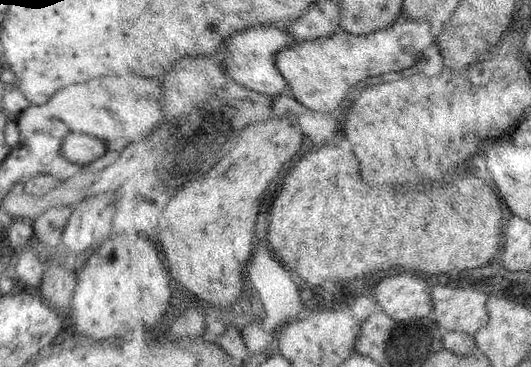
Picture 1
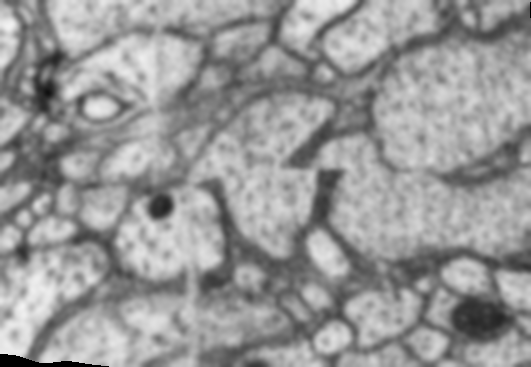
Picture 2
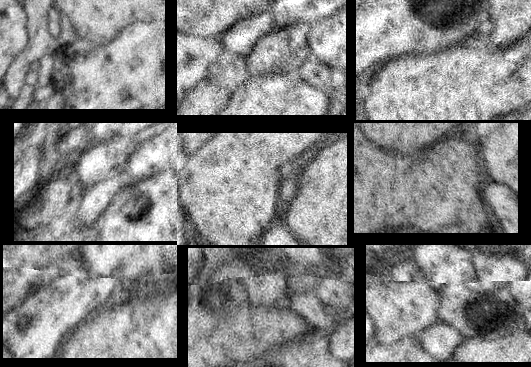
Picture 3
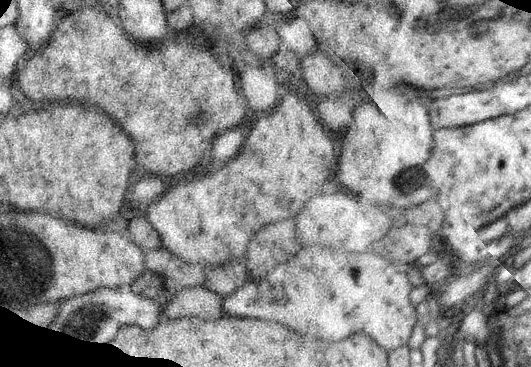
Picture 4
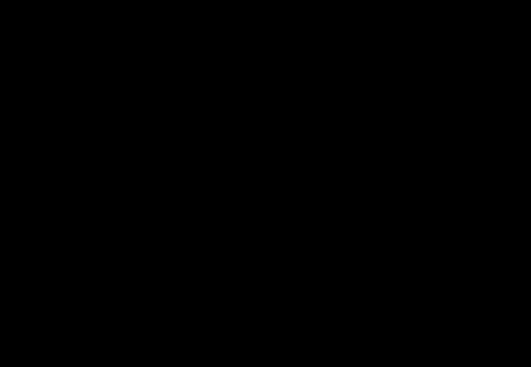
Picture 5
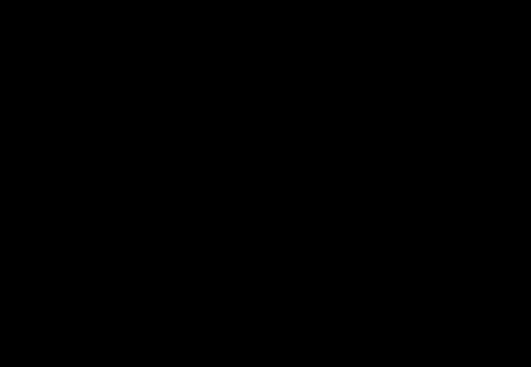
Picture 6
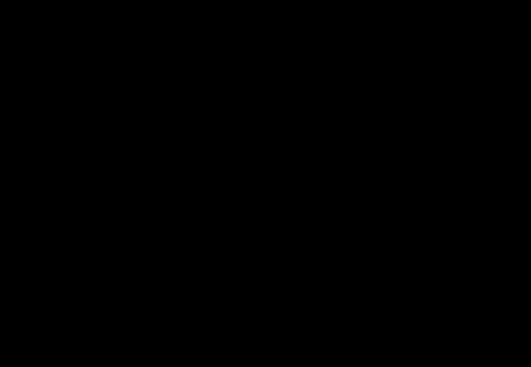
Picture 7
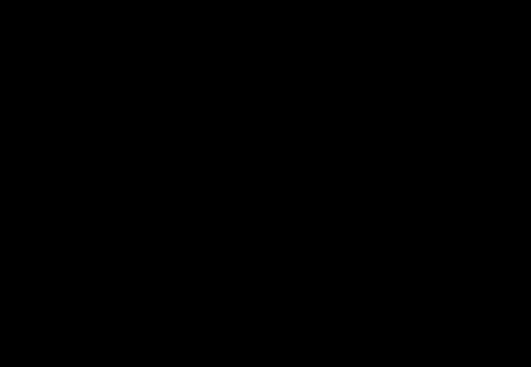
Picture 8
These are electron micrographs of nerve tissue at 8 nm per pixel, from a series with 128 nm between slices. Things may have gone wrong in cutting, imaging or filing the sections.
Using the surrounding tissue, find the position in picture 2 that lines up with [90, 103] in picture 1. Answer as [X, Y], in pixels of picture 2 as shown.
[118, 62]

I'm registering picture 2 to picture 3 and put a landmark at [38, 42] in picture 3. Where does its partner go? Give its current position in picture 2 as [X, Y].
[27, 54]

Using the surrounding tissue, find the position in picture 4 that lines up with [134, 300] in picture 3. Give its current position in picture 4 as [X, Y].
[436, 85]

